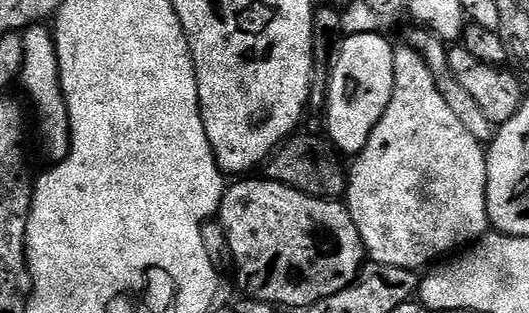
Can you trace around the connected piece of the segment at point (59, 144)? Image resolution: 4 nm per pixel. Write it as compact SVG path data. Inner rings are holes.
M38 24L30 26L23 34L23 68L19 86L29 93L37 118L41 121L41 146L50 163L61 162L69 155L69 113L61 91L61 73L57 59L57 46L53 43L52 29Z

